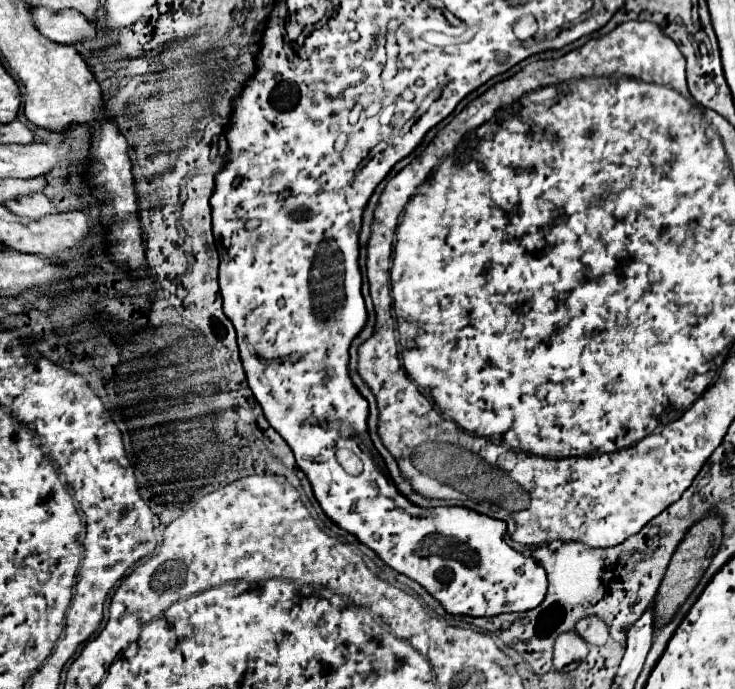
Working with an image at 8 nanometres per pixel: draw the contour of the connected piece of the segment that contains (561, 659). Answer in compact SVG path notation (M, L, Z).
M566 632L556 638L554 670L562 670L568 664L582 662L586 656L588 656L588 644L576 632Z

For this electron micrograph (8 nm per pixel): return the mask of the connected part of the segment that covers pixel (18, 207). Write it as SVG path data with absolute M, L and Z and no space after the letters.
M26 194L26 196L18 196L14 200L6 200L4 206L8 210L12 210L18 216L26 216L26 218L38 218L50 212L56 212L56 208L52 206L52 202L44 196L44 194Z

